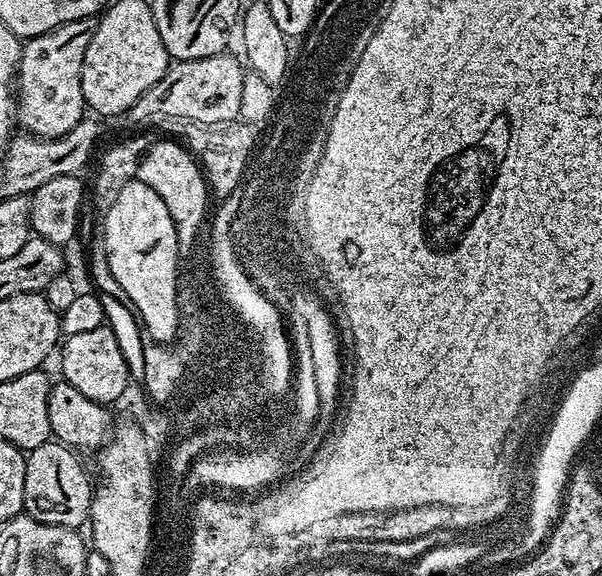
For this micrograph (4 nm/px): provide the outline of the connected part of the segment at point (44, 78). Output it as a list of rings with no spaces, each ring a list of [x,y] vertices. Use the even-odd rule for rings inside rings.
[[[91,17],[80,21],[68,21],[56,29],[22,43],[22,56],[16,72],[16,123],[23,132],[39,139],[55,139],[68,129],[72,129],[87,114],[88,108],[82,88],[82,70],[84,53],[88,50],[88,41],[96,33],[98,19]]]

